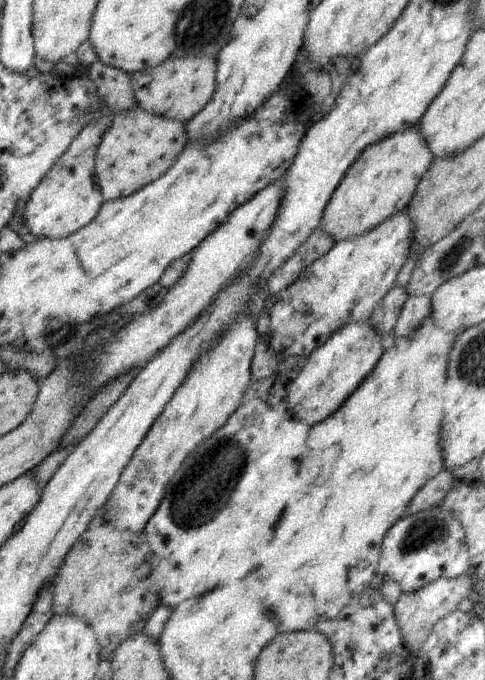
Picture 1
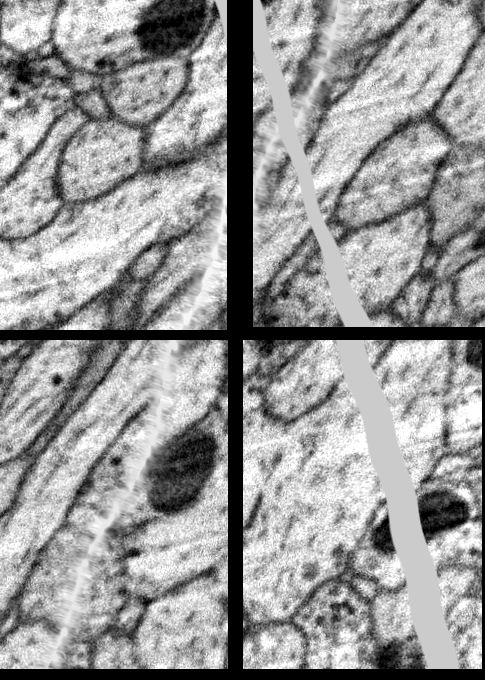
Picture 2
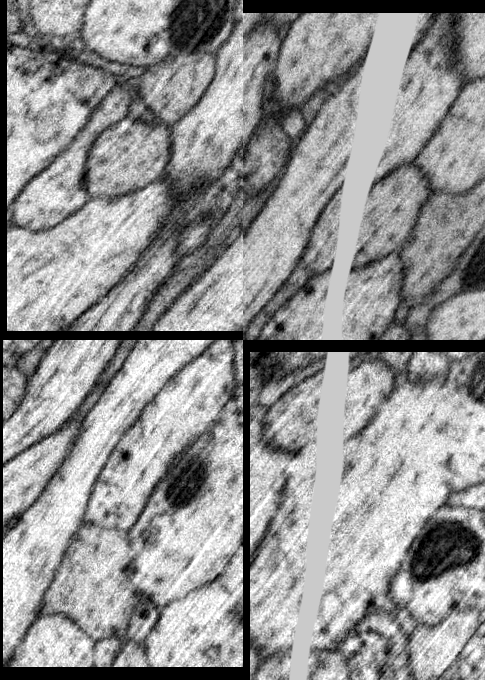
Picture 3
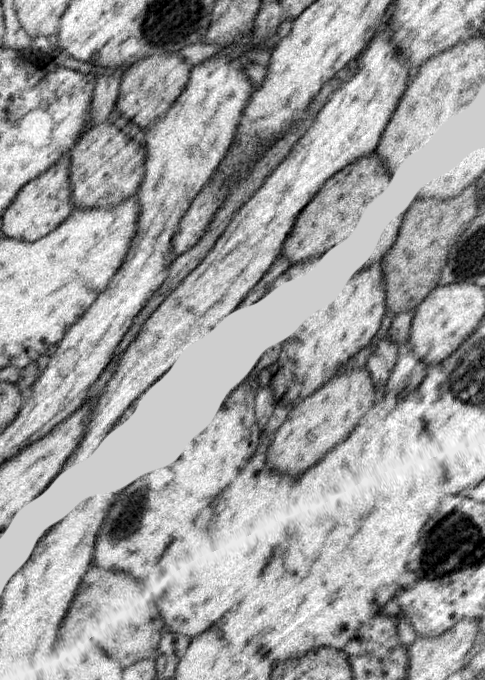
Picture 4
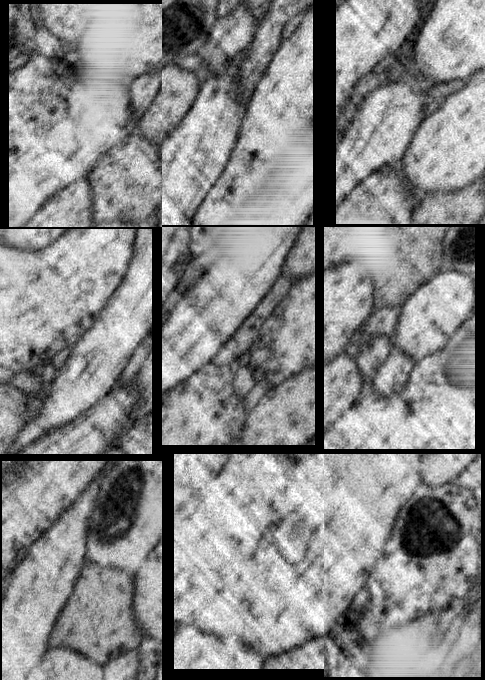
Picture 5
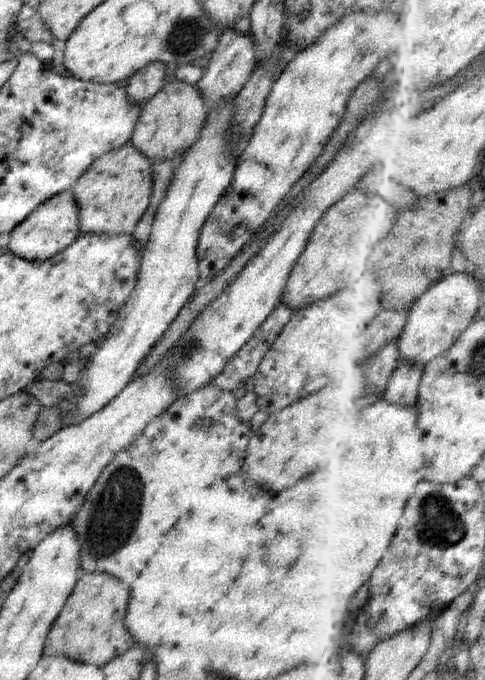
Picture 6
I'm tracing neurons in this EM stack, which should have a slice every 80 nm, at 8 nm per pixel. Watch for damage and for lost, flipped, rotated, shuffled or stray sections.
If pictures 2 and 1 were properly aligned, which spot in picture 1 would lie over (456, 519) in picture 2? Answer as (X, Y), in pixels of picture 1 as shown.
(446, 539)

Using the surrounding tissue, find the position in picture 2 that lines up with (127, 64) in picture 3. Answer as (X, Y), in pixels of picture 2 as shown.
(91, 72)

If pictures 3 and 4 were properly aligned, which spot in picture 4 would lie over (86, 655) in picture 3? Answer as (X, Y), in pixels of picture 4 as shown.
(113, 679)

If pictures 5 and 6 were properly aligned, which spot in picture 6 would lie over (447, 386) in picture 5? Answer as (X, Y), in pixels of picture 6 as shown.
(459, 382)

